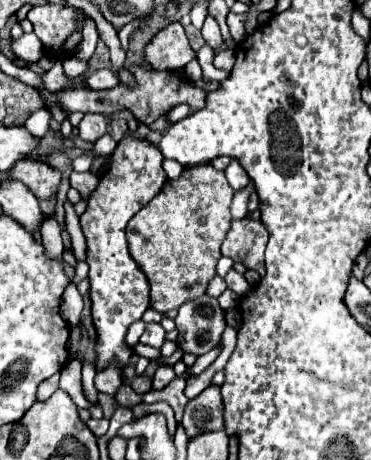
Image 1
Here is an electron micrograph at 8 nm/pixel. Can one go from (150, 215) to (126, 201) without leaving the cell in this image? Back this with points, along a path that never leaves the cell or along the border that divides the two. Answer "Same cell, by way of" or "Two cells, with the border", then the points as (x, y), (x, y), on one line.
Two cells, with the border (150, 295), (149, 281), (129, 252), (126, 231), (129, 220), (157, 196), (168, 180)

